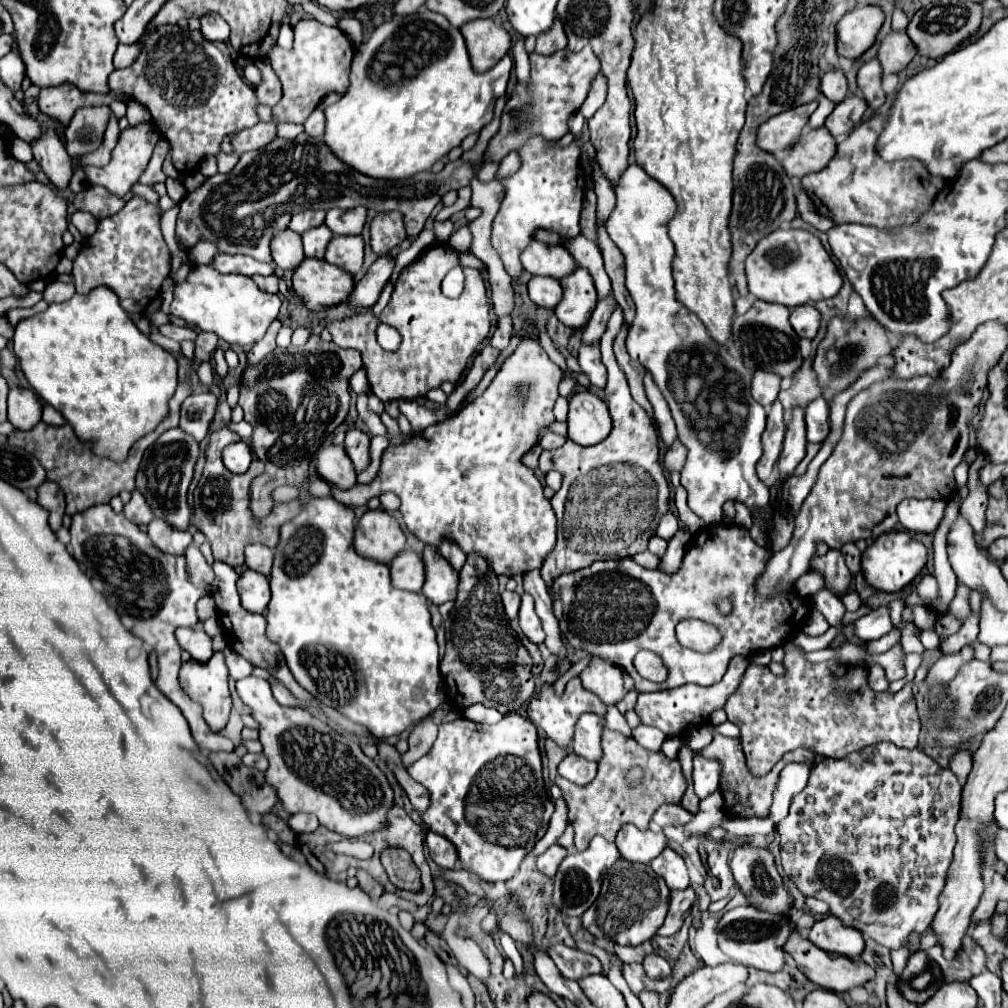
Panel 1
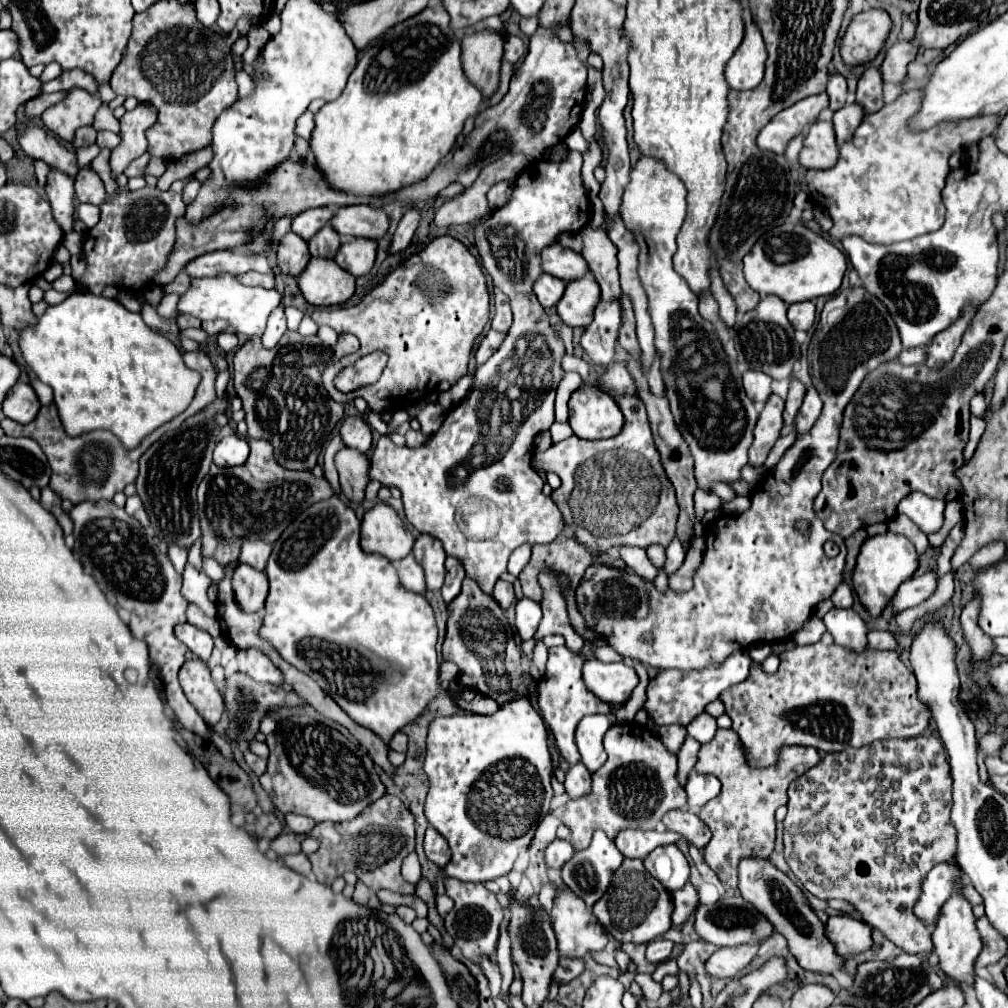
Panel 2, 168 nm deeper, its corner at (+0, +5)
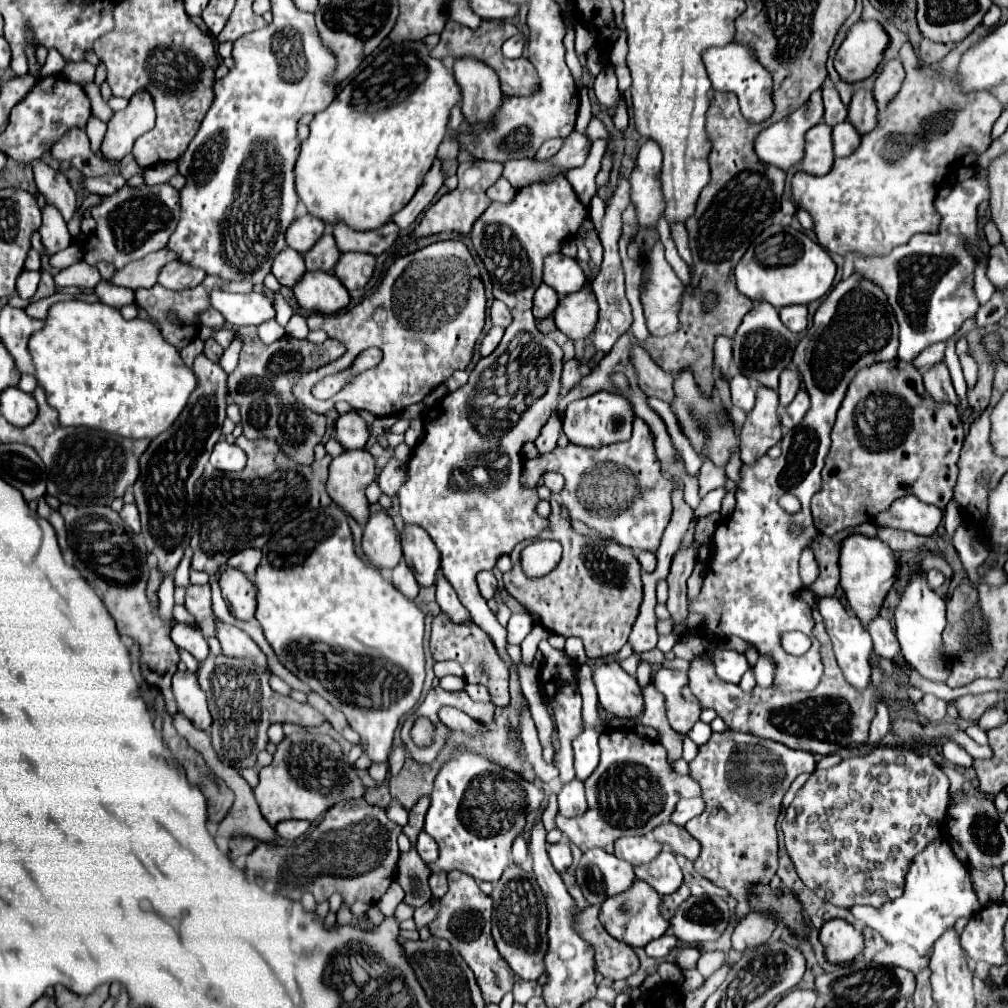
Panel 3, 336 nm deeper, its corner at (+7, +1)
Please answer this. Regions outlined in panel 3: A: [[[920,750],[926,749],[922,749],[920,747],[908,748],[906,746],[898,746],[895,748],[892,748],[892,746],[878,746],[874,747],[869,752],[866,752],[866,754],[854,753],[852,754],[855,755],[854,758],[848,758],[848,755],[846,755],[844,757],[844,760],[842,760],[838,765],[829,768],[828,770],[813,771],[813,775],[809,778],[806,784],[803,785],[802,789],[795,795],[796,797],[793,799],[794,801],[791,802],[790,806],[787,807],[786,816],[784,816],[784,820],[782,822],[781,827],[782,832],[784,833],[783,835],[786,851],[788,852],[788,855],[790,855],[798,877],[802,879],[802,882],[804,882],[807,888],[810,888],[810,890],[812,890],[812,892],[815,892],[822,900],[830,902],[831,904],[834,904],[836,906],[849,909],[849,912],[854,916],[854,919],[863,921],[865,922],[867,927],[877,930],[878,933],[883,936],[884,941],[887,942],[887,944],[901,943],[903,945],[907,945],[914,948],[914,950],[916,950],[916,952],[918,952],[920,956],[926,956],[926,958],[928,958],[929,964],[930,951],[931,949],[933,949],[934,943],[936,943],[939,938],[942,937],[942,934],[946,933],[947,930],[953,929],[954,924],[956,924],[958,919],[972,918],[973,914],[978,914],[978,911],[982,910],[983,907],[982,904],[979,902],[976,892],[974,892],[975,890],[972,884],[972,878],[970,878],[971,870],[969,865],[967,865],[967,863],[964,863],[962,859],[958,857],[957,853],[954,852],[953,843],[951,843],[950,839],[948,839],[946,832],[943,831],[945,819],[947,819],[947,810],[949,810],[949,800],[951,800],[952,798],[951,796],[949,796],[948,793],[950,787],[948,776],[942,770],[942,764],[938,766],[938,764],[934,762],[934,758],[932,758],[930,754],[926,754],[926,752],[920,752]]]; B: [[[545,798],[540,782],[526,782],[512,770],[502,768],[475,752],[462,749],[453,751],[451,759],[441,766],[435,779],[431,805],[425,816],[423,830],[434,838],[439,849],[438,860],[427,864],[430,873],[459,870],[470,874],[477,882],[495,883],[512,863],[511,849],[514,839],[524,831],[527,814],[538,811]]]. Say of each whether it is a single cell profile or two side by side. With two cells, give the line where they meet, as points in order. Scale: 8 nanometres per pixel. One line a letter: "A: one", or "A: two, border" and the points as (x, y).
A: two, border (943, 831), (910, 860), (902, 892), (897, 897), (878, 906), (857, 904), (848, 908)
B: one

